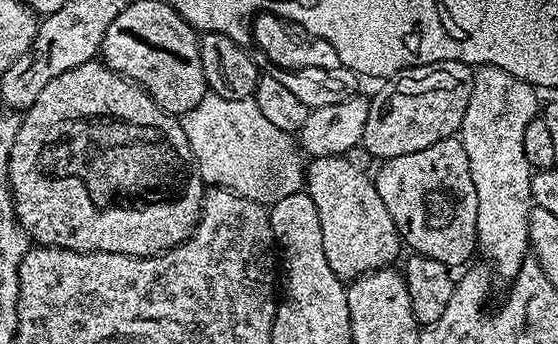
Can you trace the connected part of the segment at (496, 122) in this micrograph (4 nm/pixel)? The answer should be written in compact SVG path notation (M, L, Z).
M479 65L474 69L472 99L468 99L468 111L464 111L460 130L464 155L468 155L468 167L472 171L472 187L476 187L477 252L483 253L489 268L505 279L512 279L518 274L530 253L528 215L532 208L532 170L528 159L524 159L524 127L539 116L540 100L537 95L535 86L524 79L518 79L495 65Z

